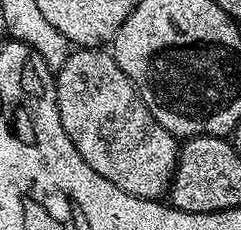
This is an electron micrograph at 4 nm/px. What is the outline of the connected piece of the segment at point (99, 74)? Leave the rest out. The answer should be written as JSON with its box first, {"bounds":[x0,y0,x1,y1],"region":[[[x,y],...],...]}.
{"bounds":[54,48,177,198],"region":[[[77,48],[69,52],[66,63],[55,70],[54,76],[60,122],[78,155],[102,179],[110,179],[114,187],[122,187],[122,191],[135,197],[163,198],[176,173],[177,138],[150,115],[136,85],[118,67],[111,52]]]}

